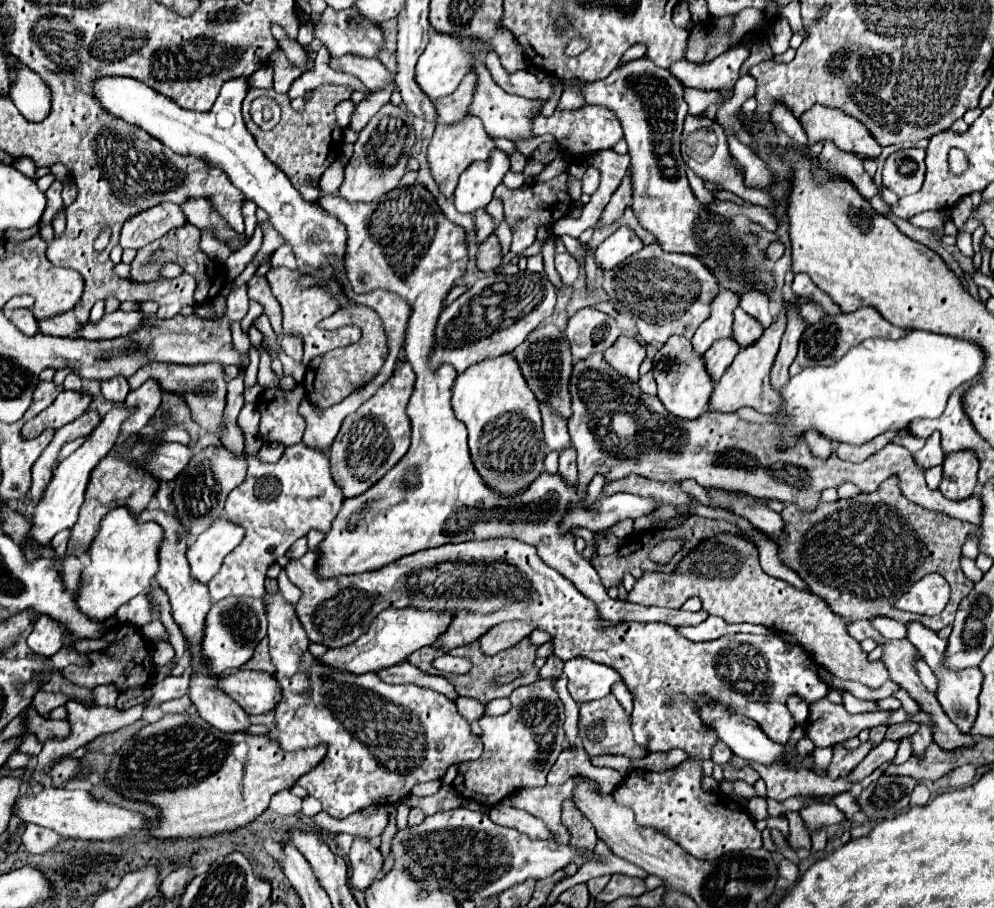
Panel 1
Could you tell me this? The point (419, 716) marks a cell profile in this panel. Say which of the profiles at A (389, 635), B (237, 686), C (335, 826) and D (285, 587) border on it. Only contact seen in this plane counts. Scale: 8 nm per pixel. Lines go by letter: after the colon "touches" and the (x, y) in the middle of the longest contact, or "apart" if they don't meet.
A: touches (345, 670)
B: touches (280, 689)
C: touches (353, 812)
D: touches (285, 598)

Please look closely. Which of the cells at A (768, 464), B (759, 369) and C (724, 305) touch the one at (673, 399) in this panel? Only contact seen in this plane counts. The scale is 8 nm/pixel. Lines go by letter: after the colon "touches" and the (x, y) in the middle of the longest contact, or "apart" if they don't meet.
A: touches (675, 416)
B: touches (709, 397)
C: touches (692, 349)

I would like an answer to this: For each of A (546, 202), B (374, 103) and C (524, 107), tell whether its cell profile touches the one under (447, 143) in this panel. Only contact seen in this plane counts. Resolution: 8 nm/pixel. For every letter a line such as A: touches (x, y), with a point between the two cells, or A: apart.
A: apart
B: apart
C: touches (481, 123)

